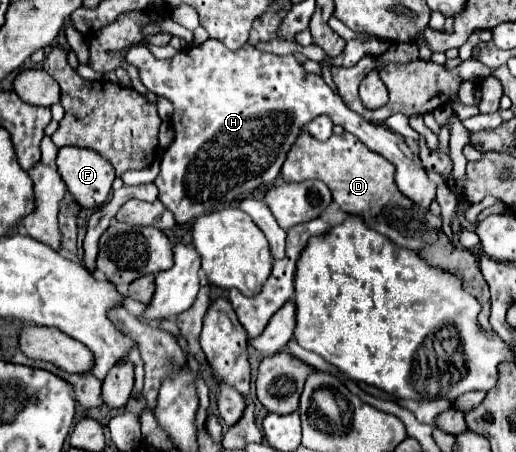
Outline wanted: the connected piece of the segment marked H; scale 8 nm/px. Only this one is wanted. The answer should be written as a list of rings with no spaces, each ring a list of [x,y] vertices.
[[[206,40],[202,46],[190,46],[188,50],[168,60],[154,58],[146,44],[134,44],[130,46],[126,60],[140,70],[140,80],[150,92],[168,98],[174,106],[172,114],[174,140],[162,156],[160,174],[154,182],[160,192],[158,200],[174,214],[178,224],[186,224],[192,218],[210,214],[222,208],[222,204],[236,200],[244,192],[258,188],[260,184],[270,184],[280,174],[286,154],[296,142],[300,130],[312,118],[322,114],[328,116],[334,124],[342,126],[346,132],[358,136],[370,150],[390,160],[396,166],[396,184],[400,192],[406,194],[410,200],[414,200],[422,208],[428,208],[436,196],[436,184],[428,180],[420,158],[410,152],[402,136],[390,132],[386,126],[370,124],[362,116],[352,112],[340,100],[340,96],[322,80],[320,74],[308,74],[298,64],[298,60],[294,60],[292,54],[288,56],[264,54],[250,44],[244,44],[240,50],[232,52],[218,40]]]

